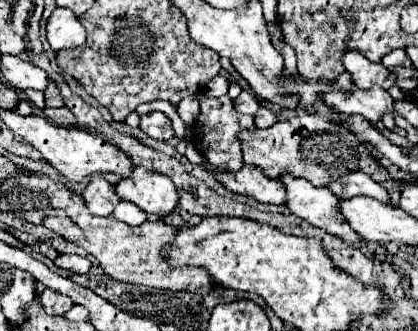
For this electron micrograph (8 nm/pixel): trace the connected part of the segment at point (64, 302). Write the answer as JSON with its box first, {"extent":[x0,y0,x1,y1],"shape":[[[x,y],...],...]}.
{"extent":[39,289,73,315],"shape":[[[43,289],[43,293],[39,295],[39,301],[49,315],[63,315],[73,307],[73,301],[69,297],[61,293],[53,293],[53,289]]]}

